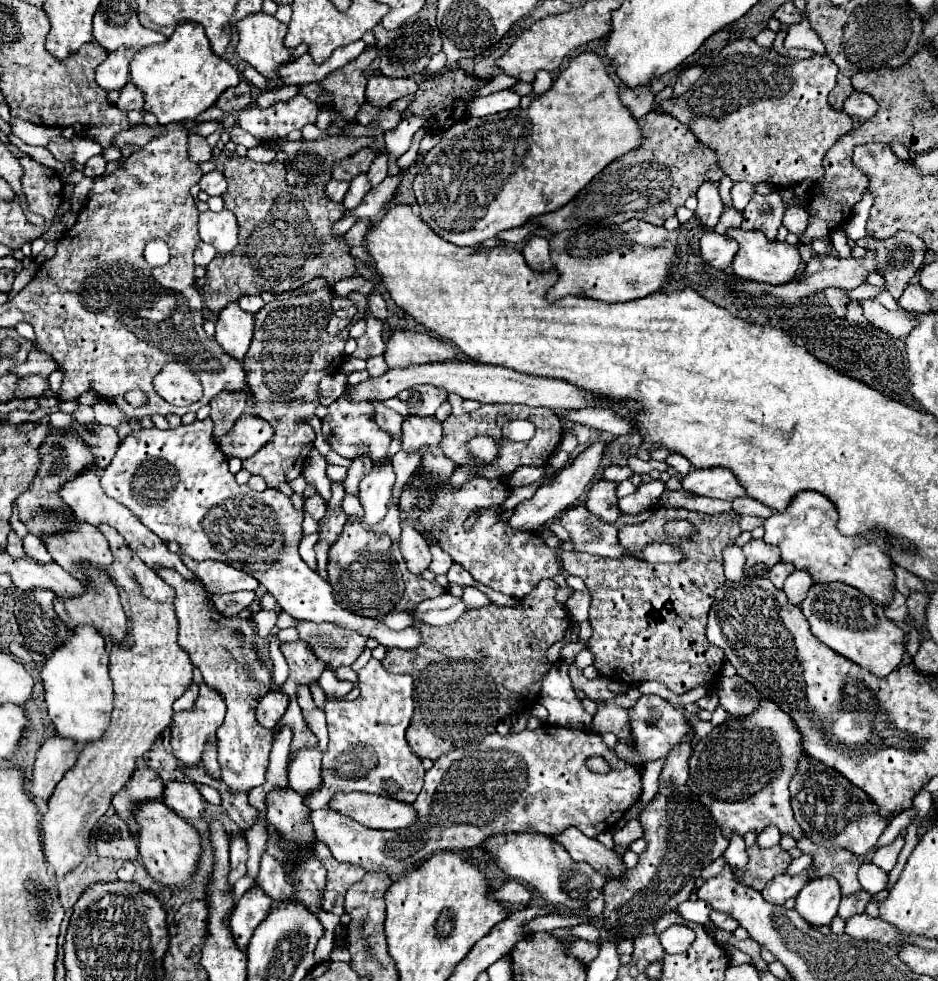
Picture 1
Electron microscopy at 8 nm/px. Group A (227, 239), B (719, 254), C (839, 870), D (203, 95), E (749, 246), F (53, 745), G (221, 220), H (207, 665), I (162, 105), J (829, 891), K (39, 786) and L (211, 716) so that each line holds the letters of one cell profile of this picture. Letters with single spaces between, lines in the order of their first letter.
A G
B
C
D I
E
F K
H
J
L

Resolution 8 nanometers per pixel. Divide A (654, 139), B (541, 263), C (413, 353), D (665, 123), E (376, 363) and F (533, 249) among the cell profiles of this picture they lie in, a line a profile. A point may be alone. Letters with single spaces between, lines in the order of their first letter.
A D
B F
C
E

